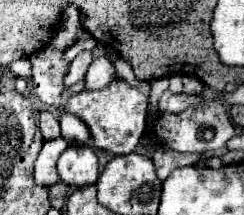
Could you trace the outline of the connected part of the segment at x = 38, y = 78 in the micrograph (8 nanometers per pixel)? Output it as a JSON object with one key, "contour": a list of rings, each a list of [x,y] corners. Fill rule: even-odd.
{"contour":[[[44,47],[40,53],[30,57],[32,63],[32,83],[34,93],[40,97],[42,103],[50,107],[60,107],[60,93],[62,93],[62,77],[68,69],[68,63],[62,61],[62,53],[54,47]]]}

